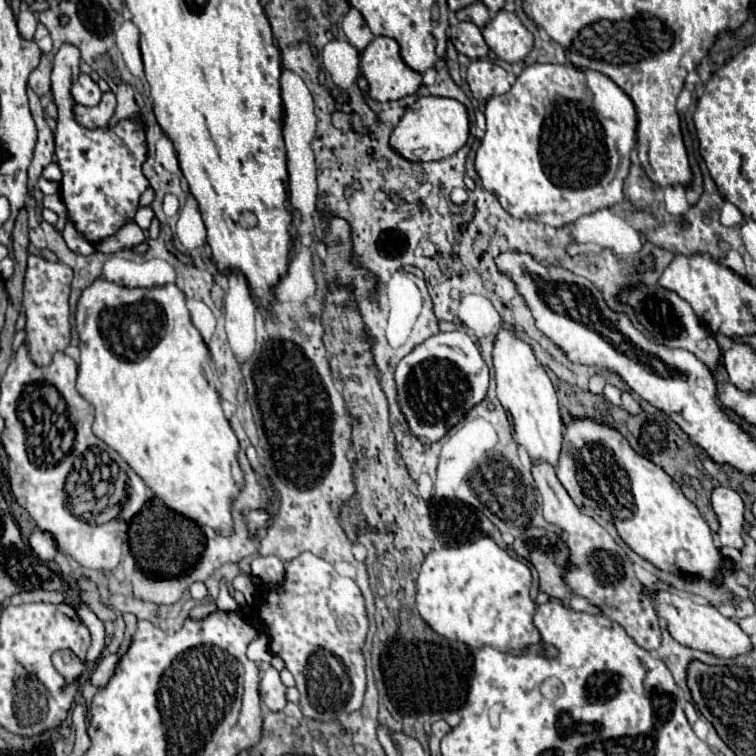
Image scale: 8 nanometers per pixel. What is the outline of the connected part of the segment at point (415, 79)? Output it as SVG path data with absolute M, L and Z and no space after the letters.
M375 37L367 49L361 53L361 73L365 75L369 83L369 97L375 101L395 101L405 95L413 95L421 87L421 75L409 69L401 55L399 55L399 45L395 39L389 37Z

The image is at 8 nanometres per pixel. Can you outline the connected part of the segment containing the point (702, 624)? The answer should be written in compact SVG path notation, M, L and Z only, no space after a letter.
M657 591L653 595L653 605L655 605L657 615L667 621L667 629L669 629L671 637L675 641L679 641L681 645L701 649L701 651L707 651L707 653L715 653L715 655L727 657L727 659L741 655L741 653L747 653L751 649L751 641L741 631L741 627L735 621L723 617L709 603L701 605L701 603L691 601L691 599L679 597L677 593L671 593L671 591Z

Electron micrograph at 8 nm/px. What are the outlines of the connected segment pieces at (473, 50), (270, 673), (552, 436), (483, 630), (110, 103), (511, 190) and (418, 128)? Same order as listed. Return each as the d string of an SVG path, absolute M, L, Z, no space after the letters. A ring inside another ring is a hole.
M459 21L457 25L449 27L449 39L453 41L455 49L469 59L485 57L489 47L481 35L481 29L471 21Z
M269 667L263 671L261 675L261 687L259 687L259 693L261 693L261 699L263 703L271 709L271 711L281 711L287 703L287 687L283 685L281 681L281 675L277 669Z
M501 329L495 339L493 367L497 379L497 399L505 407L509 419L513 419L513 439L525 447L531 461L545 461L557 469L565 427L559 415L555 389L545 369L537 365L531 347L505 329Z
M489 537L475 542L448 546L427 553L417 577L417 611L423 621L447 639L459 639L461 643L479 649L485 645L497 647L509 653L521 653L527 645L539 641L539 633L533 627L535 605L529 597L531 571L519 559L513 559L505 549L497 547Z
M107 91L107 93L103 93L99 105L95 105L95 107L75 105L73 113L75 113L75 121L81 127L87 127L87 129L105 129L109 125L109 119L115 113L115 95L111 91Z
M533 63L529 67L523 69L523 73L516 79L515 85L505 93L505 95L495 95L487 101L485 107L485 117L487 117L487 131L485 137L481 139L481 145L477 149L475 155L475 169L483 181L483 187L487 191L491 191L501 207L511 213L517 219L533 219L533 221L541 221L553 227L561 227L567 225L571 221L575 221L581 215L589 215L597 209L603 207L611 207L615 203L619 203L623 199L623 179L629 173L629 151L631 147L635 147L635 127L637 127L637 117L635 117L635 107L633 101L605 75L591 71L591 69L577 69L573 65L541 65L541 63ZM593 97L601 97L601 105L595 103Z
M419 97L395 125L391 147L409 161L437 161L459 151L469 137L469 115L465 105L447 97Z

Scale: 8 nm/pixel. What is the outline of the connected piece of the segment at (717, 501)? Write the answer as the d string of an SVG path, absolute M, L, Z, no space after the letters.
M717 487L711 493L711 505L713 511L719 519L719 539L723 545L741 549L743 547L743 513L745 513L745 505L743 499L739 497L737 491L729 489L729 487Z

